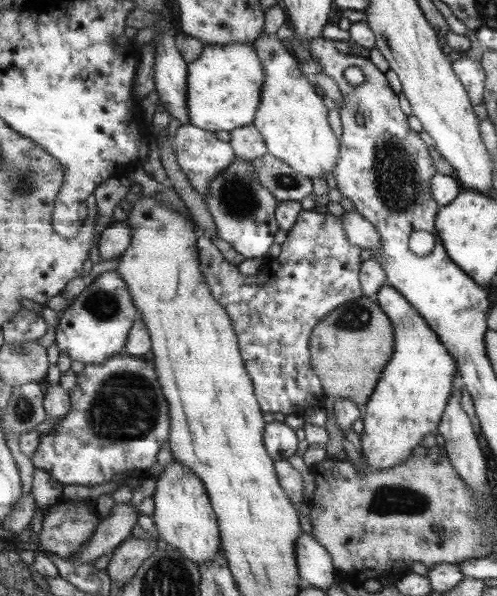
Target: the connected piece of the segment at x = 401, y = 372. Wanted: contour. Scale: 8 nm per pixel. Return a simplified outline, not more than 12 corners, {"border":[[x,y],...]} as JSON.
{"border":[[393,287],[395,350],[363,405],[359,454],[405,462],[435,434],[455,360]]}

